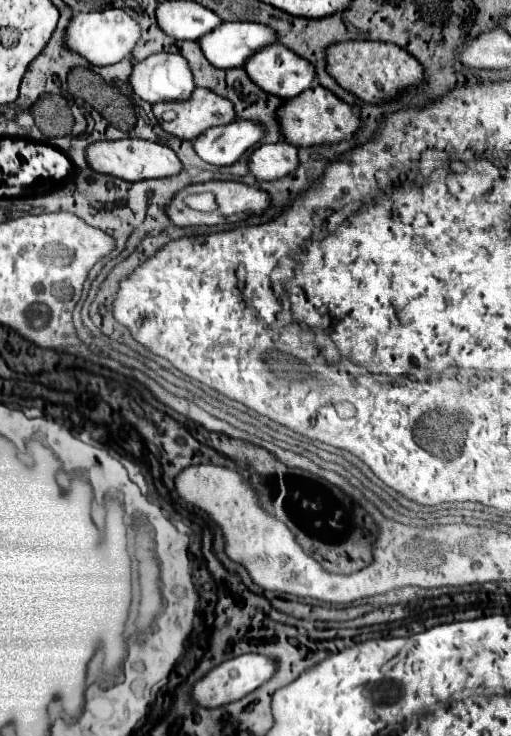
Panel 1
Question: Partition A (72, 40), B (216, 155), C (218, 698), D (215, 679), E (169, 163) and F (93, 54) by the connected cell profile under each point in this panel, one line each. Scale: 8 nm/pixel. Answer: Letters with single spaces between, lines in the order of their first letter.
A F
B
C D
E

